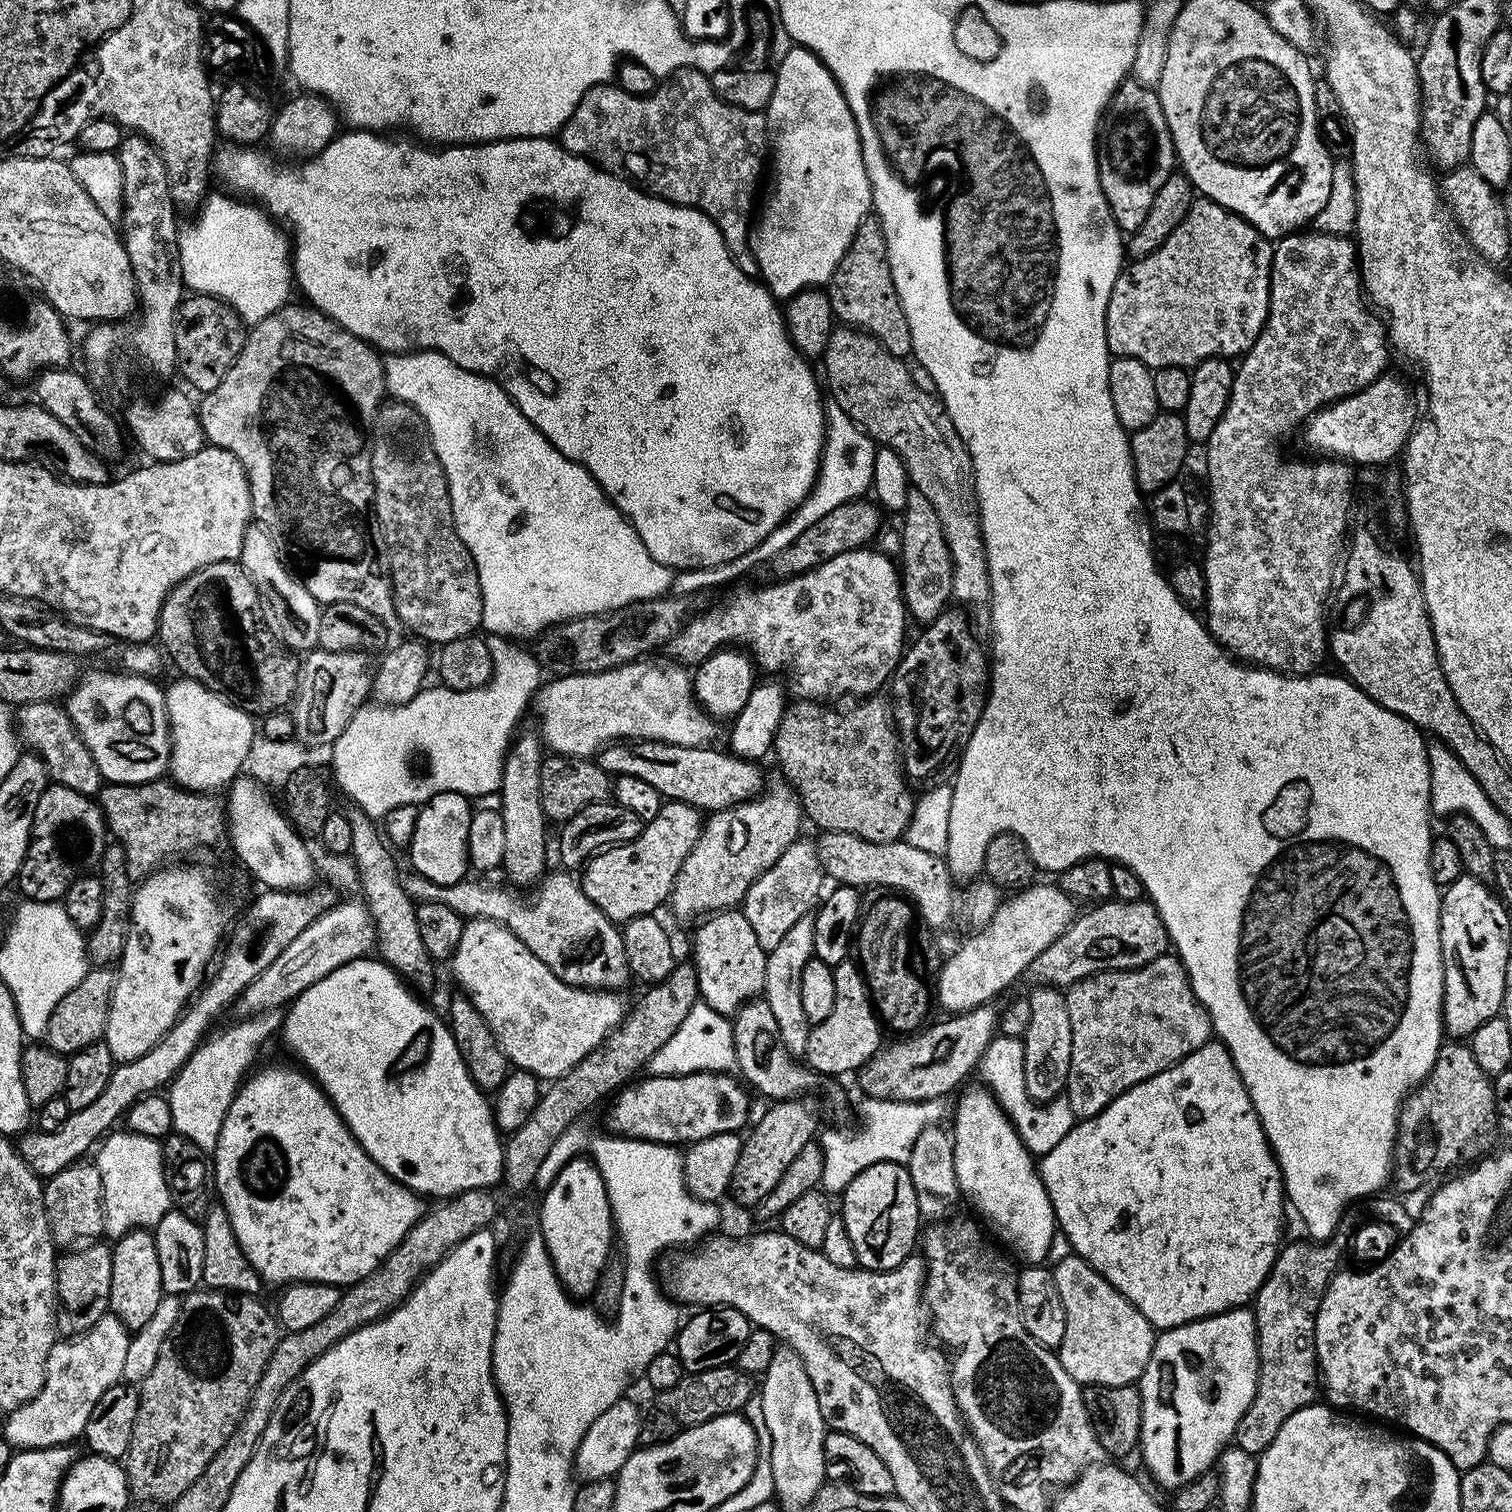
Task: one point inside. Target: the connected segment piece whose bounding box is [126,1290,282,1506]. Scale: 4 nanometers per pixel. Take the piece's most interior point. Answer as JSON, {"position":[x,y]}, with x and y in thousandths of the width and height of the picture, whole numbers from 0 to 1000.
{"position":[127,927]}

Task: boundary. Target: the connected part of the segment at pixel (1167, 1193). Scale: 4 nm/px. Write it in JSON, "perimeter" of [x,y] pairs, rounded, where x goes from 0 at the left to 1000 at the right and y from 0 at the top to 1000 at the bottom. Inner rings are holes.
{"perimeter":[[[806,689],[796,690],[782,702],[769,708],[769,710],[763,710],[763,713],[758,713],[758,716],[747,718],[747,721],[737,726],[726,737],[714,741],[708,750],[705,750],[705,753],[697,758],[697,761],[687,765],[687,774],[693,788],[696,800],[698,801],[700,814],[705,816],[710,829],[715,831],[727,844],[734,848],[734,851],[739,853],[765,880],[778,878],[788,873],[796,873],[798,870],[805,870],[807,868],[823,864],[836,850],[848,823],[847,809],[849,807],[851,800],[849,778],[847,776],[844,764],[839,757],[836,745],[833,744],[827,724],[816,705],[815,698]]]}

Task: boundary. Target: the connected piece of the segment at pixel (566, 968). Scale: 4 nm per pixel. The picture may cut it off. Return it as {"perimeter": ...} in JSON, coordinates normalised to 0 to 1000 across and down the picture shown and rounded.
{"perimeter":[[[274,575],[271,576],[271,579],[268,579],[266,584],[269,591],[274,597],[292,597],[292,599],[298,599],[298,602],[310,608],[326,608],[333,612],[353,631],[358,634],[367,646],[377,652],[392,655],[412,654],[412,651],[417,648],[417,644],[411,614],[401,607],[401,604],[398,604],[390,594],[388,594],[383,581],[378,576],[370,576],[363,576],[356,583],[353,595],[346,595],[341,591],[343,589],[336,586],[325,587],[323,585],[314,585],[312,582],[304,582],[302,585],[294,585],[291,587],[288,581],[278,579]]]}

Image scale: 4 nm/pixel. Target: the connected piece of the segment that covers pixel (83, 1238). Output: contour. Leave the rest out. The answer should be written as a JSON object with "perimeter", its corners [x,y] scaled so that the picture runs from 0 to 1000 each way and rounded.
{"perimeter":[[[51,769],[38,776],[31,778],[29,783],[29,797],[34,814],[34,821],[38,826],[45,827],[54,821],[65,821],[69,817],[67,776],[63,773],[63,769]]]}

